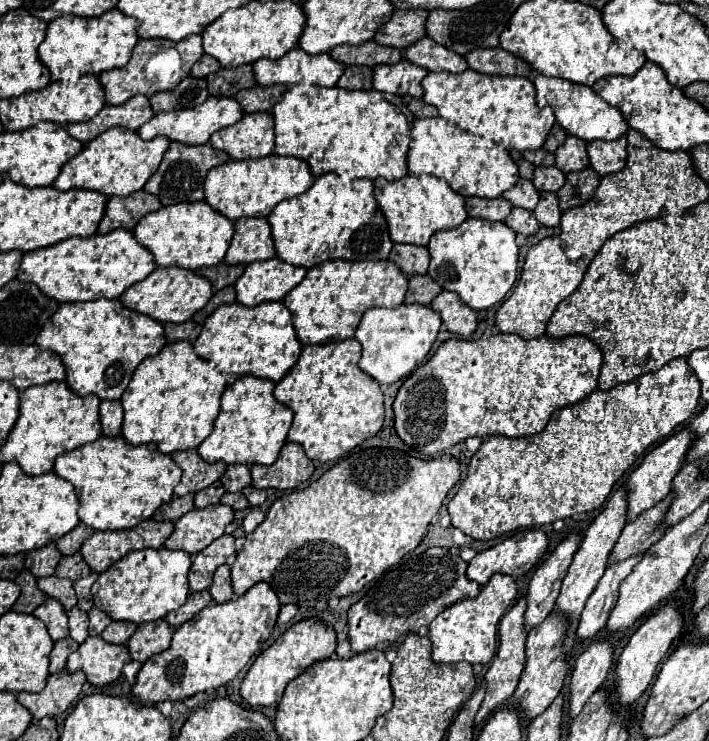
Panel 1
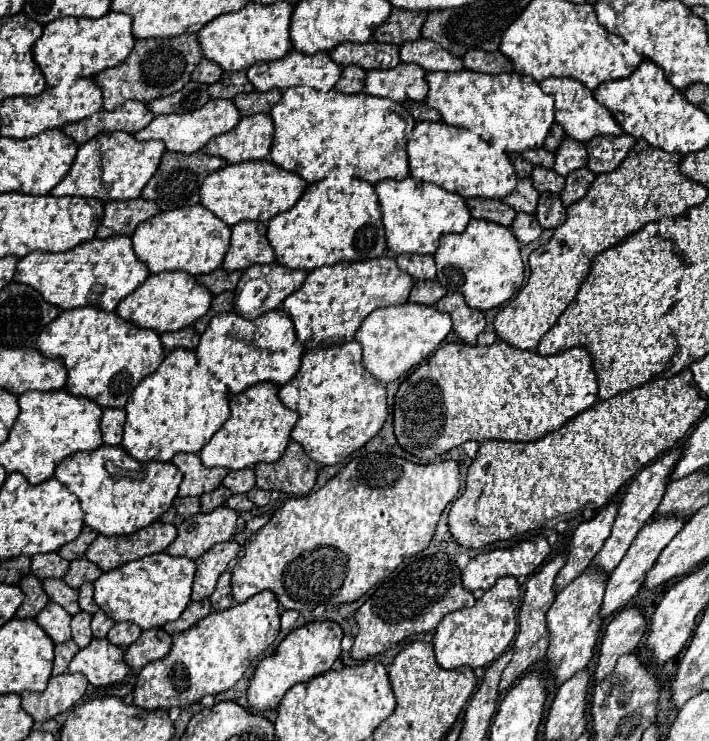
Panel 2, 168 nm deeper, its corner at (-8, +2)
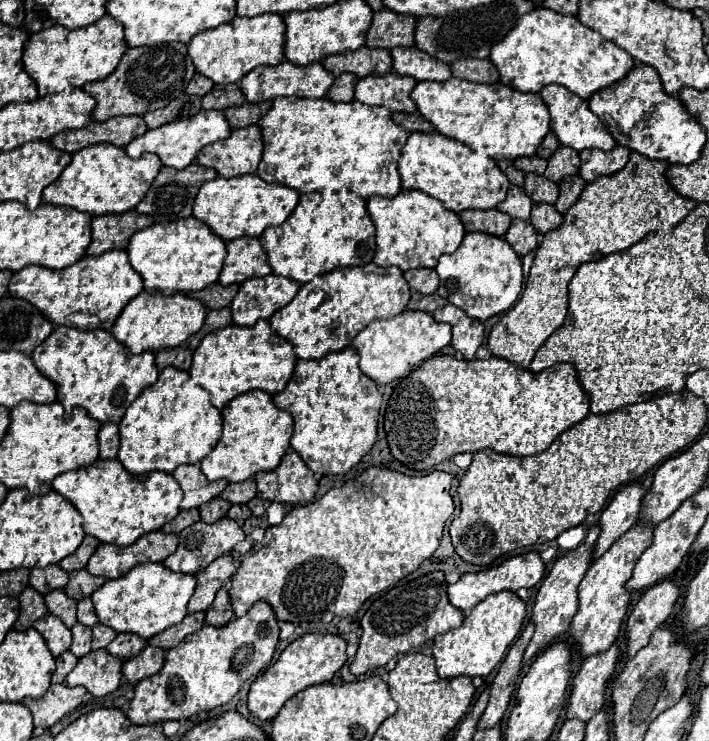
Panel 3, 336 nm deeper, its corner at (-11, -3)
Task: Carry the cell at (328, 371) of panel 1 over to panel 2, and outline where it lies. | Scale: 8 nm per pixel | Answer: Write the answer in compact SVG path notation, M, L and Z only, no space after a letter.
M347 342L331 348L313 348L303 354L301 368L295 374L293 380L289 380L285 386L279 388L281 402L299 412L299 420L291 432L291 438L303 446L309 458L313 458L319 464L331 466L343 462L351 452L365 446L385 424L387 420L387 394L385 386L373 378L361 364L361 344L359 342Z

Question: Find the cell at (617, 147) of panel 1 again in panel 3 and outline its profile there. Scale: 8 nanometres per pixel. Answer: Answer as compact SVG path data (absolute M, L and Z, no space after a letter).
M614 147L612 151L600 151L600 149L586 149L580 153L580 171L578 175L590 183L596 177L602 175L614 175L620 169L624 169L624 165L628 163L630 151L628 147Z

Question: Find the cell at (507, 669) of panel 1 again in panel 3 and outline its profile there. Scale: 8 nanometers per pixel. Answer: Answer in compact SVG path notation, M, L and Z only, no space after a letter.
M592 525L586 531L584 541L576 549L572 549L572 551L564 553L562 557L558 557L552 571L542 581L542 585L538 589L538 595L536 595L534 613L532 613L532 621L536 623L536 631L534 631L534 637L532 637L526 653L524 653L524 661L532 661L532 657L536 657L538 651L544 651L552 641L562 637L566 633L566 629L570 627L572 617L578 611L578 585L584 579L584 575L586 575L586 571L592 563L592 551L594 551L594 543L596 543L598 535L600 535L600 525Z

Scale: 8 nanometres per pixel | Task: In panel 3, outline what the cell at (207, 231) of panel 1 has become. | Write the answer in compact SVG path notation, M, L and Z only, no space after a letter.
M188 217L168 223L154 223L146 229L136 231L126 251L132 267L144 281L144 291L174 295L176 291L200 291L216 283L226 257L226 243L218 235L212 235L206 223Z

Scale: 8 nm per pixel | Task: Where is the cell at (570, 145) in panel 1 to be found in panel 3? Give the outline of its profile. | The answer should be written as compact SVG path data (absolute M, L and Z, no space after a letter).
M560 147L550 159L548 159L548 167L544 171L544 175L558 183L562 181L564 177L568 175L576 175L578 173L578 167L580 167L580 157L578 157L578 151L572 151L570 147Z

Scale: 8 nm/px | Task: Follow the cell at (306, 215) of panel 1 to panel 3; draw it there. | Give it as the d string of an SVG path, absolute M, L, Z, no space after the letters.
M344 189L326 197L320 193L300 195L292 215L280 227L270 227L270 231L264 231L260 243L272 273L288 277L300 285L338 267L370 263L376 251L374 227L366 211L366 201Z

